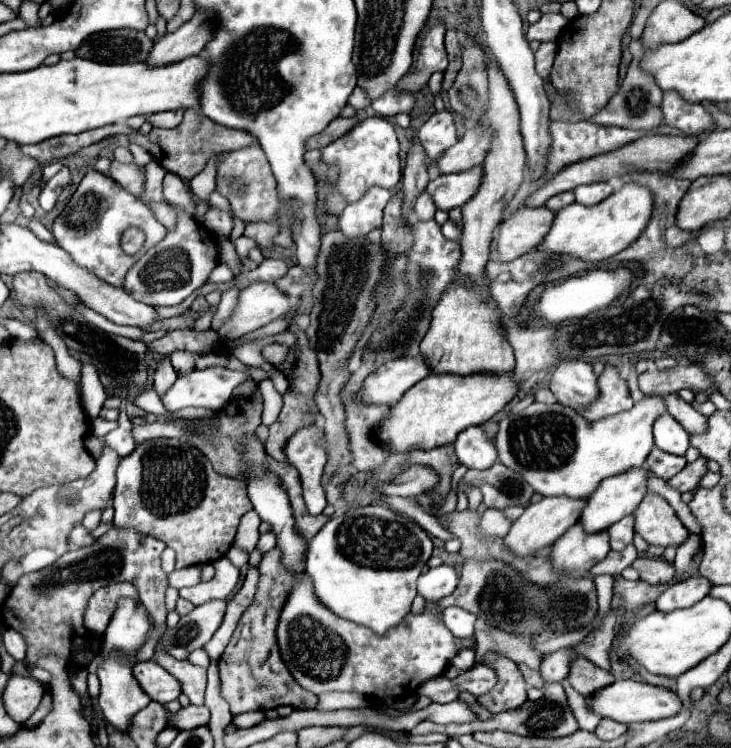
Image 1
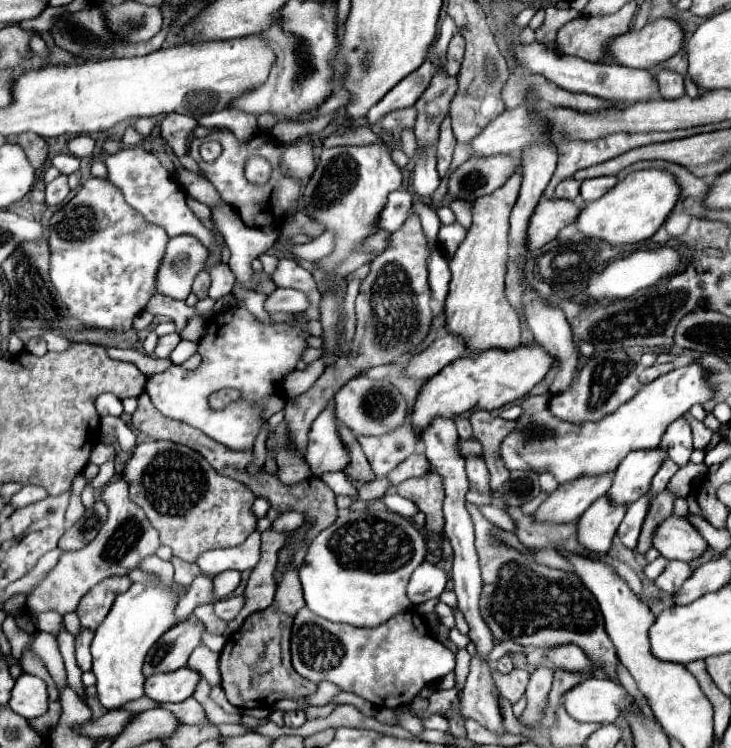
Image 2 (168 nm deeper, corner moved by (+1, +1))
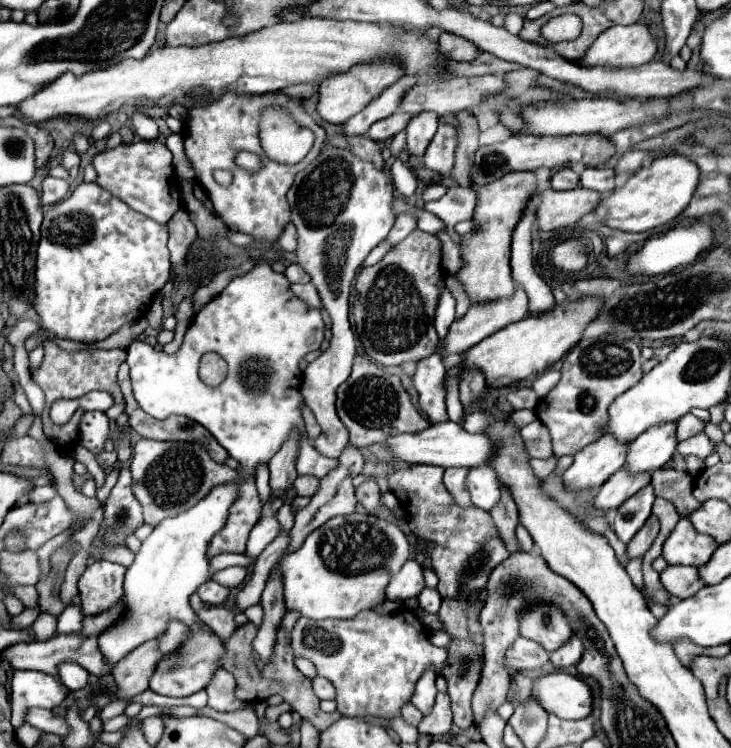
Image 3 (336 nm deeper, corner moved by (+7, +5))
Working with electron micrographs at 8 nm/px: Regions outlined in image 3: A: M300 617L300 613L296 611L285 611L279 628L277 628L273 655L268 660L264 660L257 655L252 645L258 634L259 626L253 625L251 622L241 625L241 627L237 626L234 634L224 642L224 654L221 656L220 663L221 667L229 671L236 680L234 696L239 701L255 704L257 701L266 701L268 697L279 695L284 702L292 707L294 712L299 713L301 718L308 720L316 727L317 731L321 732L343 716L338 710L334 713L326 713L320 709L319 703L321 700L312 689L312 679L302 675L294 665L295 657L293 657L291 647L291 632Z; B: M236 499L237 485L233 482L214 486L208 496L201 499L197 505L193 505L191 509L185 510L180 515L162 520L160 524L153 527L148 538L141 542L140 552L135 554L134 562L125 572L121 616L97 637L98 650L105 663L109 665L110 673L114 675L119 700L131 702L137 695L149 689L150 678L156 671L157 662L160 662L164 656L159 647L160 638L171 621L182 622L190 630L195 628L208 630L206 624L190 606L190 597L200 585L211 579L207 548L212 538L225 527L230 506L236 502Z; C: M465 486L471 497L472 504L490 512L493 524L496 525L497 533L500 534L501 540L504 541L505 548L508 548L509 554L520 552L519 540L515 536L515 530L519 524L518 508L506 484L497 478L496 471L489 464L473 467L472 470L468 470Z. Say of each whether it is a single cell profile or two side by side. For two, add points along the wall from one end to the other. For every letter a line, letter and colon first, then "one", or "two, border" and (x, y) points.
A: one
B: two, border (159, 638), (148, 639), (136, 646), (110, 669)
C: two, border (499, 480), (499, 499), (490, 511)

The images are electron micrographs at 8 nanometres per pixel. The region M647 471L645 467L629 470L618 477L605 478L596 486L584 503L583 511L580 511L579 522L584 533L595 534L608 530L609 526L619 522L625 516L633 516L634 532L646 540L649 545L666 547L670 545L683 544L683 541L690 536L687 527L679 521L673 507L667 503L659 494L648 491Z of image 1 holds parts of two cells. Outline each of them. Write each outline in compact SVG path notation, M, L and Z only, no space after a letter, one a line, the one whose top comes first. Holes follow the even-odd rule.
M645 467L629 470L618 477L605 478L596 486L584 503L583 511L580 511L579 522L584 533L595 534L608 530L609 526L619 522L625 516L633 515L641 500L645 497L647 489L647 471Z
M646 492L632 516L634 532L649 545L679 547L690 536L673 507L659 494Z

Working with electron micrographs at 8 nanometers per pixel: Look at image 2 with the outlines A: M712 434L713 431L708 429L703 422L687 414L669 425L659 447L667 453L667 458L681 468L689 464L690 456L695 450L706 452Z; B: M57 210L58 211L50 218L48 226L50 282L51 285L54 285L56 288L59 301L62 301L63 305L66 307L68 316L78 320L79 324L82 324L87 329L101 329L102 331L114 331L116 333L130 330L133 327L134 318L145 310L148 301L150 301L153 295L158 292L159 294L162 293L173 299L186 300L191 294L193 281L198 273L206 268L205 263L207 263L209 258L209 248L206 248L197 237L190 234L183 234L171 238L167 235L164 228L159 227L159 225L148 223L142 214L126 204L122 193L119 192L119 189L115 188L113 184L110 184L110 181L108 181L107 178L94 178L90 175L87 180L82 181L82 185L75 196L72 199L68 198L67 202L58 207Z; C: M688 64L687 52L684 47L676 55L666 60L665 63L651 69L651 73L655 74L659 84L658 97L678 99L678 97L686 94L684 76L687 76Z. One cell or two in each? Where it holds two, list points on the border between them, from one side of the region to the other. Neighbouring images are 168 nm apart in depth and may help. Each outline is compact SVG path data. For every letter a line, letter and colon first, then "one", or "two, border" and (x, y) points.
A: two, border (685, 416), (692, 434), (692, 446), (695, 449)
B: two, border (171, 238), (166, 243), (165, 253), (156, 275), (157, 291)
C: two, border (654, 73), (661, 67), (665, 67), (676, 70), (683, 76)

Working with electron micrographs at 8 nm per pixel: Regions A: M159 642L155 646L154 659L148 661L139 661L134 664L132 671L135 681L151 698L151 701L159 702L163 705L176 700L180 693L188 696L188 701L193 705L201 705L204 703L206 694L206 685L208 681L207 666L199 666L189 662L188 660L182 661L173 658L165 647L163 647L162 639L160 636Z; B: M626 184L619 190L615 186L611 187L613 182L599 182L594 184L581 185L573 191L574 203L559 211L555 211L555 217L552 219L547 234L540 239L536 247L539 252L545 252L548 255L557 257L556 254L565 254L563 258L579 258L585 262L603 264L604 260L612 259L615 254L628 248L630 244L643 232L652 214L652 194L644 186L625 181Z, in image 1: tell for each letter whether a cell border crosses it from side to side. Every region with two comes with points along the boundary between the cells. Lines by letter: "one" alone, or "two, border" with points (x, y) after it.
A: two, border (153, 661), (156, 661), (177, 680), (181, 692)
B: two, border (615, 188), (606, 198), (594, 205), (587, 206), (574, 203)

